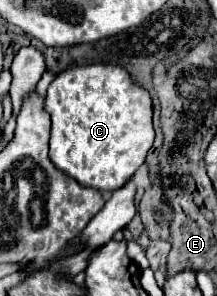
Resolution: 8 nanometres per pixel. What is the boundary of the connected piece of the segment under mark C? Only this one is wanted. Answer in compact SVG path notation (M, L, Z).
M74 65L48 87L46 109L52 117L50 159L84 187L120 189L144 163L154 143L152 97L120 65Z

